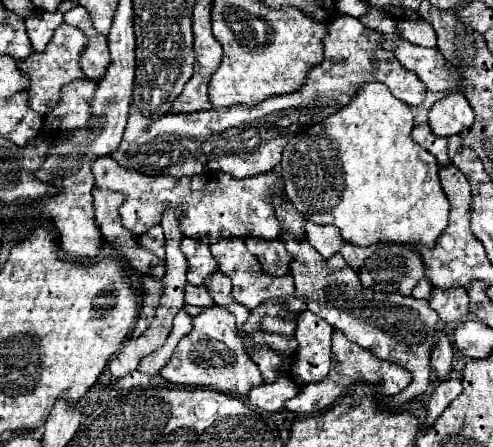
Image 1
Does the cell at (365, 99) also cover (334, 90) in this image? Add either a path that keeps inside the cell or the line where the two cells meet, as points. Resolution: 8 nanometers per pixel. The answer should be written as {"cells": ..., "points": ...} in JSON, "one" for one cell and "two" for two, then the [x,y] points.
{"cells":"two","points":[[329,118],[337,111],[341,111],[343,107],[349,105],[351,99],[369,83],[383,82],[392,94]]}

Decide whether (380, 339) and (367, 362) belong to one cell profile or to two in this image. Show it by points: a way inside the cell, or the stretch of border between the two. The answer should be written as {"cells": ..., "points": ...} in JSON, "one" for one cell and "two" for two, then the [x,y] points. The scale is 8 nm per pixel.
{"cells":"two","points":[[349,339],[349,341],[353,341],[353,343],[368,349],[379,359],[398,364]]}

